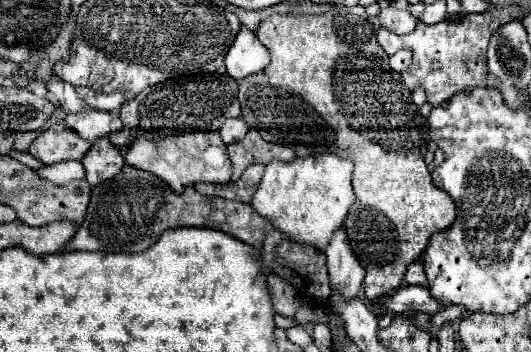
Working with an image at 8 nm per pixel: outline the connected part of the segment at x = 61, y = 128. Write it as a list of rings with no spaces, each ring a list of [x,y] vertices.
[[[50,124],[48,130],[38,134],[30,144],[30,154],[44,164],[56,164],[62,160],[82,160],[90,150],[90,142],[80,138],[64,124]]]

